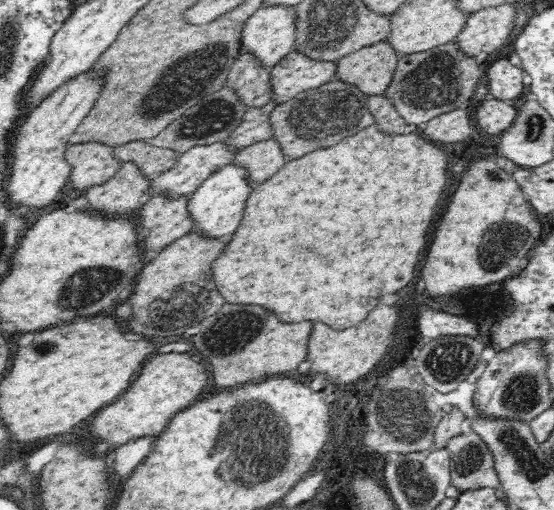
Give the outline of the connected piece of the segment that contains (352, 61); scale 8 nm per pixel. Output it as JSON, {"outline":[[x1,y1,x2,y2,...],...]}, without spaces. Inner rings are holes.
{"outline":[[391,40,378,41,341,58,336,77,357,85,367,95,384,94,393,84,401,55]]}

